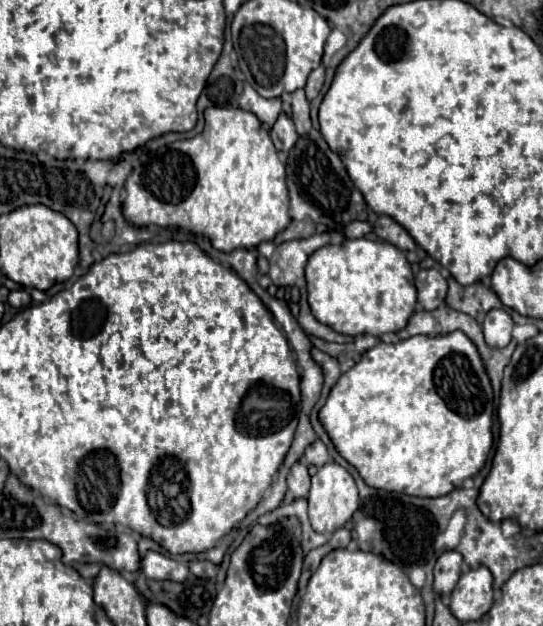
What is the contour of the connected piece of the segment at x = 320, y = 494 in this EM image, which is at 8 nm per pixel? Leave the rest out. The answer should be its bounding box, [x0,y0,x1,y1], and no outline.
[309,463,359,533]

